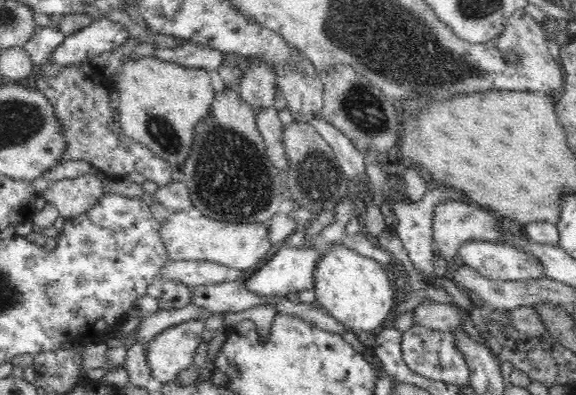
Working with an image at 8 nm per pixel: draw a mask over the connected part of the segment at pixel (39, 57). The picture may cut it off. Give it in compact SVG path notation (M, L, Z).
M36 26L33 36L30 36L23 48L29 53L34 64L46 65L51 51L58 47L65 37L66 35L56 28Z

